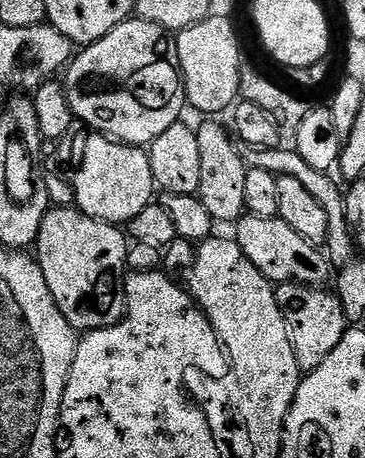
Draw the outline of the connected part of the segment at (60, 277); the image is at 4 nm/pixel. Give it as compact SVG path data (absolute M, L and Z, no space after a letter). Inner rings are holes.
M77 206L54 207L46 212L44 221L40 221L40 233L36 244L36 262L48 281L48 289L64 317L74 327L75 332L99 331L105 327L114 327L121 323L126 314L126 293L124 276L126 268L126 243L128 235L121 226L105 223L96 217L88 217Z

